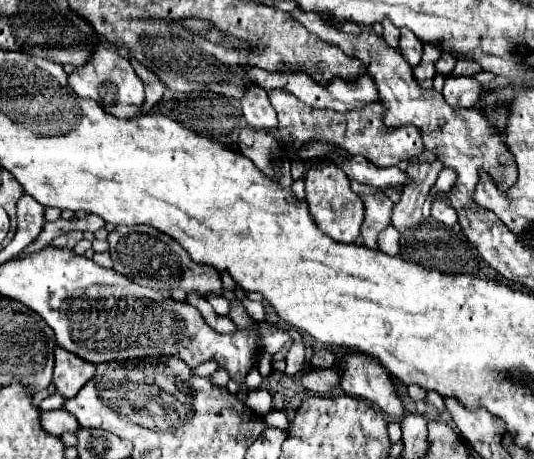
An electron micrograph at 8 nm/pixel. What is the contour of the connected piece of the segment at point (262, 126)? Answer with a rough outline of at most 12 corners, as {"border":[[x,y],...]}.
{"border":[[266,90],[246,92],[242,112],[248,126],[274,130],[276,112]]}

